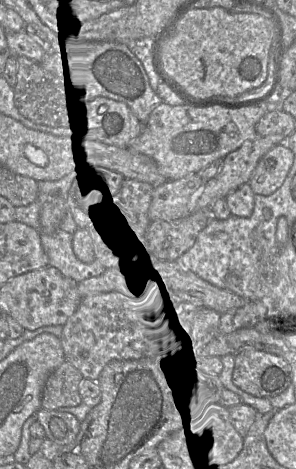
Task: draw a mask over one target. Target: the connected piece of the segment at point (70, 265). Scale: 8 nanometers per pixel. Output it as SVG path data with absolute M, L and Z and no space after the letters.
M57 229L52 234L41 234L41 243L49 266L76 282L98 276L105 270L96 260L91 263L80 261L73 251L73 235L66 231Z

